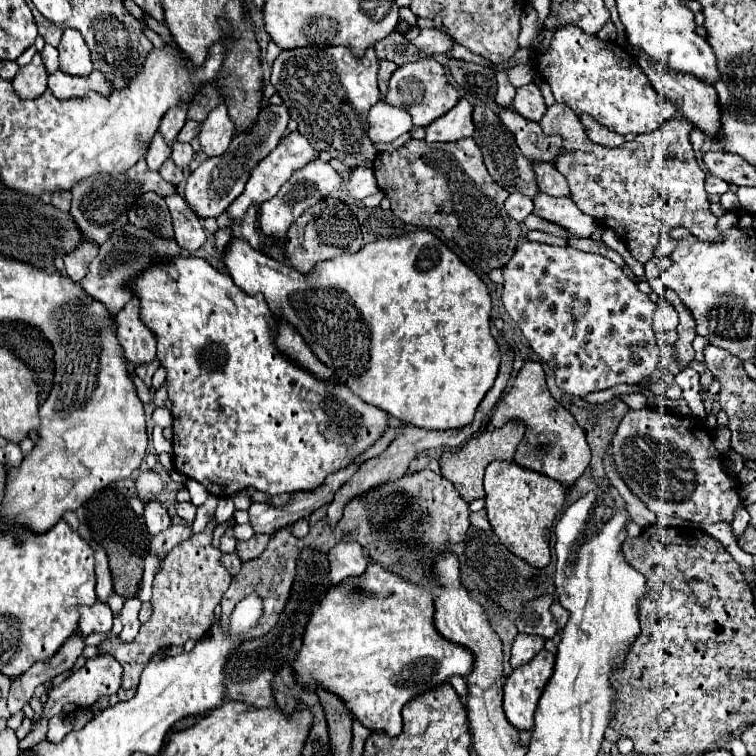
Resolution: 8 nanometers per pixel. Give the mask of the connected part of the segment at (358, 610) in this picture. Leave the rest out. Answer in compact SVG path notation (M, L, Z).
M371 561L365 575L333 585L327 591L327 597L323 597L311 613L303 635L303 647L293 665L299 683L305 683L307 687L315 687L317 683L321 683L323 687L339 695L347 703L353 717L357 717L365 727L379 729L391 737L397 737L403 729L403 705L407 705L419 693L443 685L453 675L467 677L473 669L473 653L467 647L439 635L433 615L433 595L425 591L423 585L411 583L401 575Z

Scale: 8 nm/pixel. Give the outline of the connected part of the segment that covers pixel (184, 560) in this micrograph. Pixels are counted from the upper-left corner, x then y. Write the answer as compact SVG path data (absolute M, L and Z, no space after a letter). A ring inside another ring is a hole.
M215 519L199 535L191 535L187 541L179 543L161 563L161 569L153 581L153 619L143 623L139 635L131 643L123 643L119 635L111 635L101 641L99 655L113 655L123 665L123 689L137 689L139 675L151 657L165 647L185 645L187 639L201 639L213 625L213 611L219 605L223 591L231 583L229 569L221 563L221 551L211 547L211 535Z

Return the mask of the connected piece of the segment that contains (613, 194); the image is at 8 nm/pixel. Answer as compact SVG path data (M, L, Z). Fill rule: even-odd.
M565 103L547 107L539 121L545 135L561 135L563 147L555 169L567 179L571 199L575 205L597 223L619 233L627 251L639 263L655 257L665 231L685 227L699 239L715 239L717 217L709 213L709 199L705 191L705 171L697 165L695 151L689 141L693 123L681 113L663 123L663 127L637 135L635 141L621 147L603 147L587 139L587 133Z

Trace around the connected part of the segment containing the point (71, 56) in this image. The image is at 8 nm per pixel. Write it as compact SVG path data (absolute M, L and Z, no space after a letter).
M67 27L57 49L59 49L59 61L61 61L63 73L83 77L83 75L89 75L93 71L91 53L87 51L87 43L79 35L79 31Z

